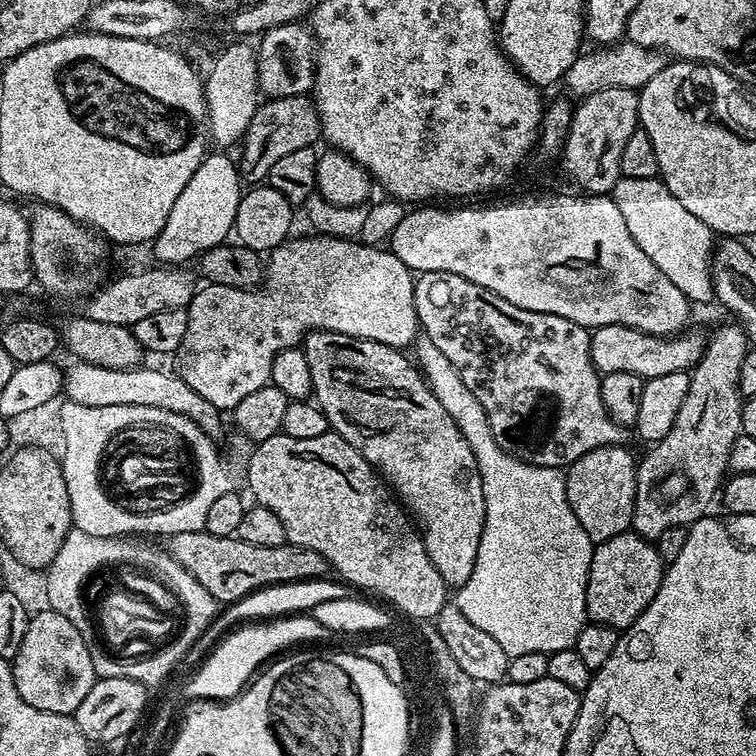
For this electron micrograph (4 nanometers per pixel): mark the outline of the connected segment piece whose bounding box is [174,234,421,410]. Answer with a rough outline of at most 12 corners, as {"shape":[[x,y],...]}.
{"shape":[[289,238],[259,286],[208,282],[176,375],[231,410],[309,332],[404,350],[414,273],[387,247]]}

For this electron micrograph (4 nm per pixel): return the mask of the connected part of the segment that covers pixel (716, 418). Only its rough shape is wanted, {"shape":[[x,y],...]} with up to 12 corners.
{"shape":[[739,323],[707,339],[666,438],[636,465],[631,531],[709,515],[741,436]]}

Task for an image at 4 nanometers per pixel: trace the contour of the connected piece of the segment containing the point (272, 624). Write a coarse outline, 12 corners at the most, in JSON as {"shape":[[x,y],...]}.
{"shape":[[292,614],[233,629],[186,686],[214,702],[242,692],[292,644],[327,637],[321,621]]}

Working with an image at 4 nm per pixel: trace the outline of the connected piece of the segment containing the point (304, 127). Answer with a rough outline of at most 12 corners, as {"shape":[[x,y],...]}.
{"shape":[[308,96],[265,99],[239,149],[249,185],[321,136]]}

